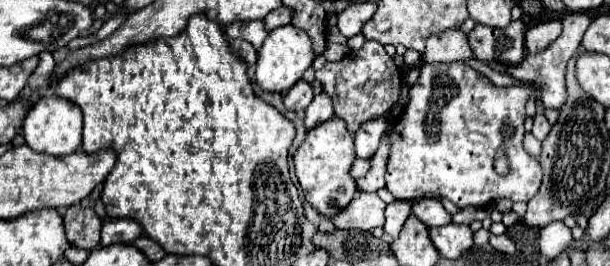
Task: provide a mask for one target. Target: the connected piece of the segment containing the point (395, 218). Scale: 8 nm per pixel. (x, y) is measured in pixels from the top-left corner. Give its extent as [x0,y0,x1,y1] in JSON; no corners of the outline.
[384,200,412,238]

